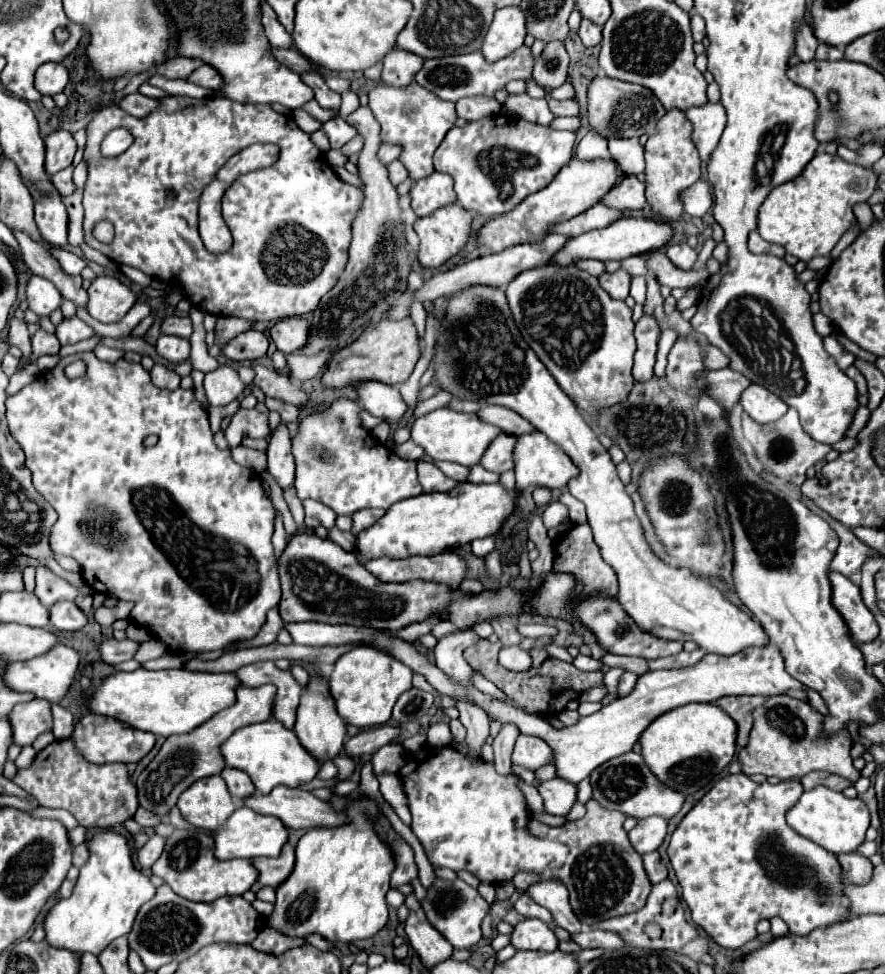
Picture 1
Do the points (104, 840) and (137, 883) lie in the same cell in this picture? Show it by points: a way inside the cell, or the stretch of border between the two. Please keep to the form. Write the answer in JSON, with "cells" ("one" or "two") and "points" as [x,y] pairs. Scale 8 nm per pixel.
{"cells":"one","points":[[121,883]]}

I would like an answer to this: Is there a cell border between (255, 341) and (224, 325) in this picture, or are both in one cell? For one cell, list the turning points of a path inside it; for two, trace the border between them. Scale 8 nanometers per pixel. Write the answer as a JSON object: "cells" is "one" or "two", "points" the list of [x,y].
{"cells":"two","points":[[222,350],[231,339],[252,328]]}

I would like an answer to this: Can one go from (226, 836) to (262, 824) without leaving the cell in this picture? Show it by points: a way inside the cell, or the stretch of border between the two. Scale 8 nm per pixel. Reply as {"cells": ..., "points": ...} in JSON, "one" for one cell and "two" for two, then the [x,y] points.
{"cells":"one","points":[[244,831]]}

